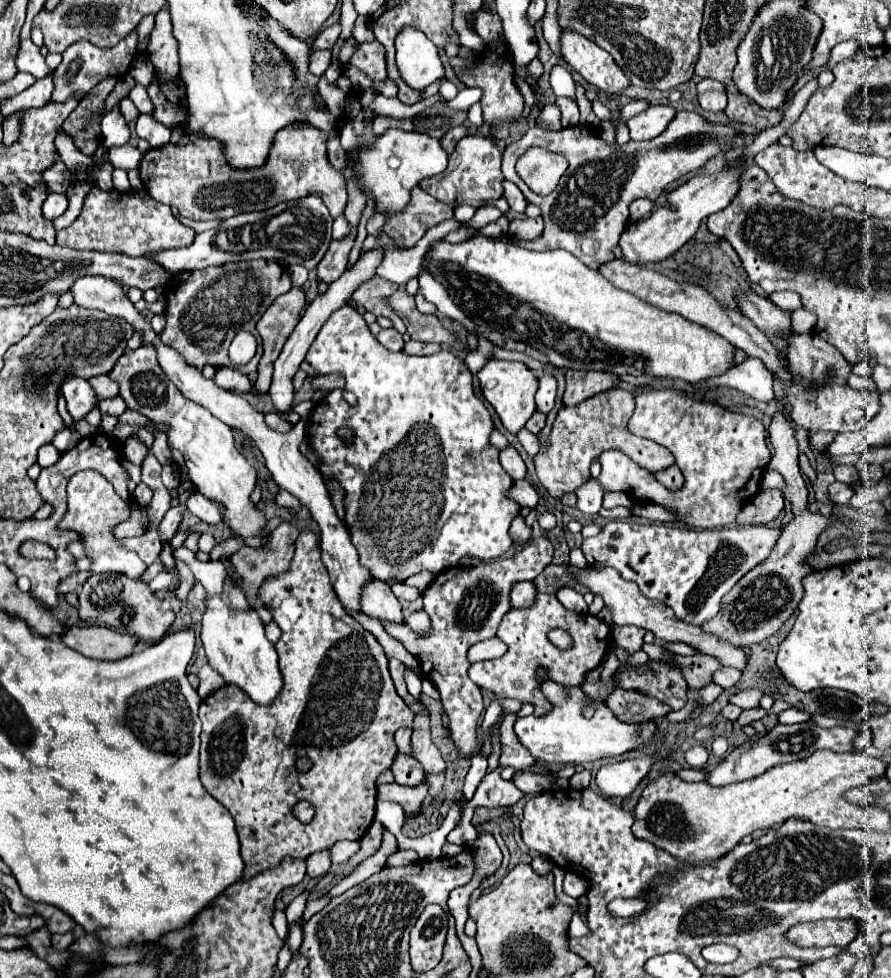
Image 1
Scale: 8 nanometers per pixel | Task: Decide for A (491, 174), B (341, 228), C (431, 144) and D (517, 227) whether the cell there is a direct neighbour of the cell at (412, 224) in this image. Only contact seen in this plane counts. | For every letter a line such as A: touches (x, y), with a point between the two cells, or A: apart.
A: touches (434, 197)
B: apart
C: touches (400, 209)
D: apart

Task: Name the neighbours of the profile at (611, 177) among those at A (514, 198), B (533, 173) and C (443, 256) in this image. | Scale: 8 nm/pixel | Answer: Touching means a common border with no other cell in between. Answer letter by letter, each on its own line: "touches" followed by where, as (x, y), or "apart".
A: touches (518, 188)
B: touches (524, 181)
C: touches (553, 249)

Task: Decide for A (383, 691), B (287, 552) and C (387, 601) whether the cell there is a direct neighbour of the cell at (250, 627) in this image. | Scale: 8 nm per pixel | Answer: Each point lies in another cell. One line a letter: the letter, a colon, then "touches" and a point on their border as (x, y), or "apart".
A: touches (278, 691)
B: touches (248, 599)
C: apart

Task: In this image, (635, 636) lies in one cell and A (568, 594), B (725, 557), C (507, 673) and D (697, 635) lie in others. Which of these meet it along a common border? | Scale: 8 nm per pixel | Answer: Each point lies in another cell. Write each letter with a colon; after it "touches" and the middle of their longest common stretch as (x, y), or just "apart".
A: apart
B: apart
C: touches (610, 635)
D: touches (630, 625)

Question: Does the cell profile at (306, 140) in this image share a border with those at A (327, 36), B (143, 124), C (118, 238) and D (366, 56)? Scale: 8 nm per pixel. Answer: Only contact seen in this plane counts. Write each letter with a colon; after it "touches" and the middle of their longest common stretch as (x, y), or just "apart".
A: apart
B: touches (160, 145)
C: touches (162, 203)
D: apart

